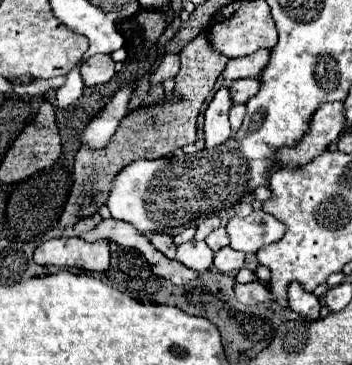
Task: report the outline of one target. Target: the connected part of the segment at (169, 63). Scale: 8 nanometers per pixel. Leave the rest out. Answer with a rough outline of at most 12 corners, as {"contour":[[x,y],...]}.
{"contour":[[165,54],[151,76],[151,84],[179,72],[179,54]]}

